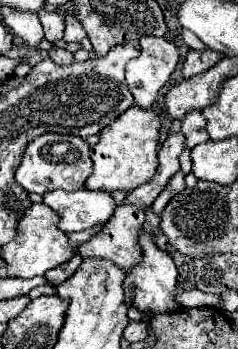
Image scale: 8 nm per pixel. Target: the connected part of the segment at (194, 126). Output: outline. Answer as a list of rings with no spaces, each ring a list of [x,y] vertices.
[[[191,110],[191,114],[185,114],[183,124],[181,124],[181,132],[187,138],[187,142],[185,142],[187,148],[193,148],[193,146],[209,140],[205,126],[207,126],[207,120],[203,118],[201,110]]]

